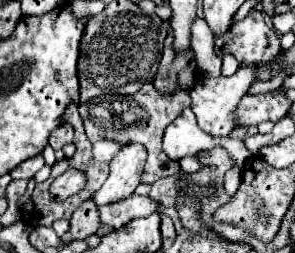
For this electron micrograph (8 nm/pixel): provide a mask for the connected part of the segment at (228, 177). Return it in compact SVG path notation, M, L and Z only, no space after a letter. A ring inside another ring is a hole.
M233 167L225 174L225 191L232 197L238 190L242 182L242 170L239 167Z

